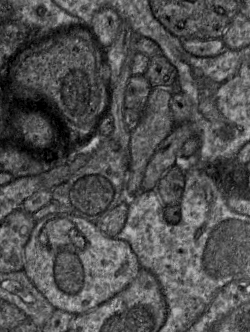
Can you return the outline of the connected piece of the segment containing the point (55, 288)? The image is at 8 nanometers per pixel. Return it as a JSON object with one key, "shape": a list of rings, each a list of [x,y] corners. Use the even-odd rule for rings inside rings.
{"shape":[[[69,213],[47,215],[37,221],[24,247],[23,271],[28,278],[55,309],[63,310],[73,315],[89,312],[114,297],[137,277],[140,270],[141,265],[138,257],[128,242],[117,239],[116,237],[108,237],[95,225],[95,223]],[[55,218],[67,218],[70,220],[78,232],[84,237],[84,246],[77,247],[74,244],[67,244],[52,248],[41,244],[39,235],[42,229],[48,221]]]}

